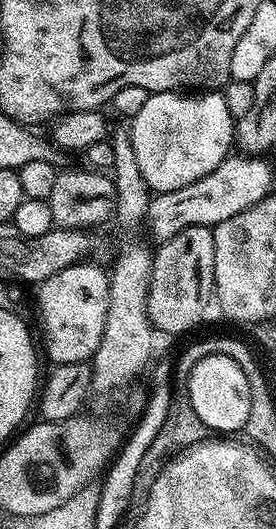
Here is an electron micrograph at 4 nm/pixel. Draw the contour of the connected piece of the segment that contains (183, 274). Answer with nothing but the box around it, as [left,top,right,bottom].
[147,225,215,333]

